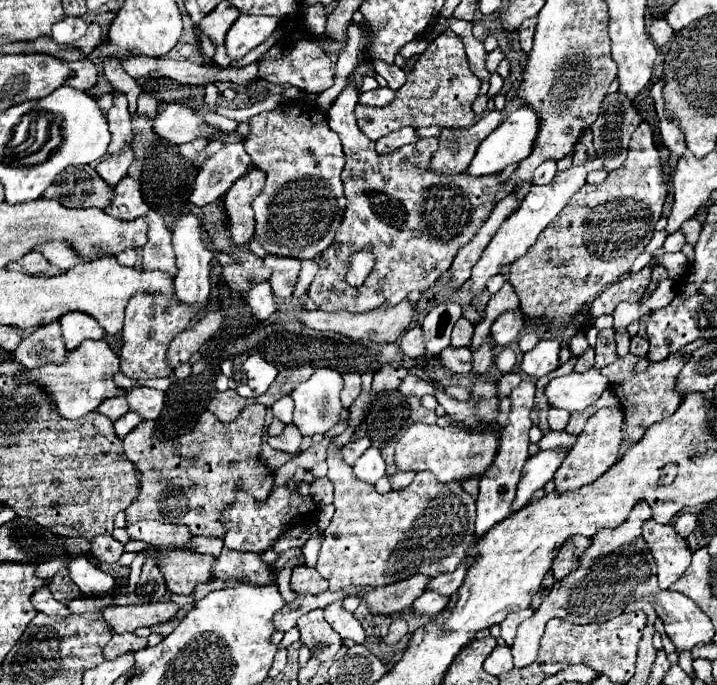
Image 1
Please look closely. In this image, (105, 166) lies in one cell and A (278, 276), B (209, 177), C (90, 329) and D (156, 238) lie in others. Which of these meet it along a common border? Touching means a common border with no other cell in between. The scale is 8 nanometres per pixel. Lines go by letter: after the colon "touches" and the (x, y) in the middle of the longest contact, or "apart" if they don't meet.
A: apart
B: apart
C: apart
D: apart

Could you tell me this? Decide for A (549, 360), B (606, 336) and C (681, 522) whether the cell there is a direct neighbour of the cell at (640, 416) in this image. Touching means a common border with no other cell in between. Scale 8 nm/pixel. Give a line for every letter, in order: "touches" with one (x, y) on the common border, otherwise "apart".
A: apart
B: touches (611, 363)
C: apart

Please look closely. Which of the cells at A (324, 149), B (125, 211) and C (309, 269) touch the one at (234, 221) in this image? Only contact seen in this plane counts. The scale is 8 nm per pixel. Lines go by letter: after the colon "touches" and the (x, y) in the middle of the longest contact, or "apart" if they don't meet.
A: touches (257, 196)
B: apart
C: apart

